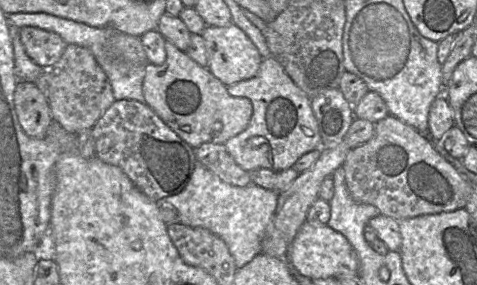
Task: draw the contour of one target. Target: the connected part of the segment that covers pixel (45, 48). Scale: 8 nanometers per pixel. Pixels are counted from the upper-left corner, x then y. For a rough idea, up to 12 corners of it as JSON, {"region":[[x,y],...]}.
{"region":[[20,28],[27,56],[41,67],[54,65],[67,46],[59,35]]}

